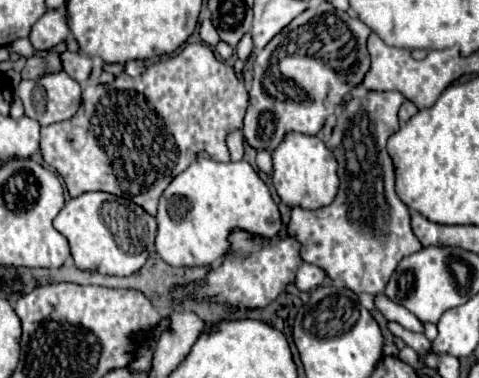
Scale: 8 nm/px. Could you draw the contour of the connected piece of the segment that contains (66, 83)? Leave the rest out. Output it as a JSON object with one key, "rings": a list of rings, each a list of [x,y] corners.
{"rings":[[[64,70],[44,74],[38,80],[22,80],[20,94],[26,116],[40,126],[68,120],[80,106],[80,84]]]}

